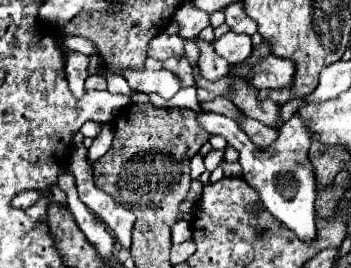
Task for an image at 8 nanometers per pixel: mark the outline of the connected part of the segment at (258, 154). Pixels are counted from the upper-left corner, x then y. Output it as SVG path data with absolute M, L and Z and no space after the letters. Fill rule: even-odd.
M199 113L199 125L207 129L209 133L221 135L227 139L231 147L239 151L239 163L243 167L243 177L259 191L263 205L267 211L281 221L285 227L289 227L297 237L301 239L313 239L315 237L315 175L313 167L307 161L309 145L311 145L311 129L303 117L297 113L279 129L279 141L273 143L269 149L257 149L247 133L229 117L219 115L219 113Z

